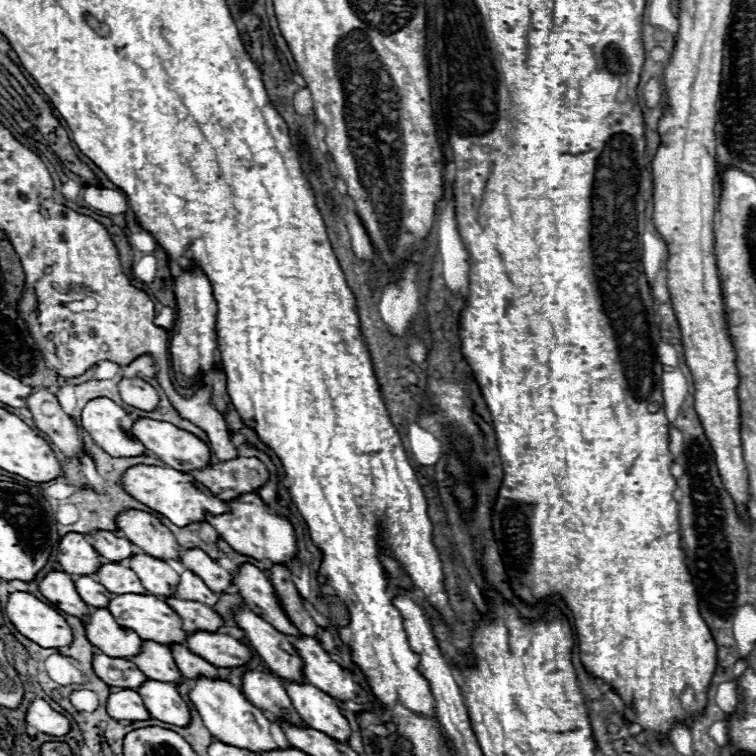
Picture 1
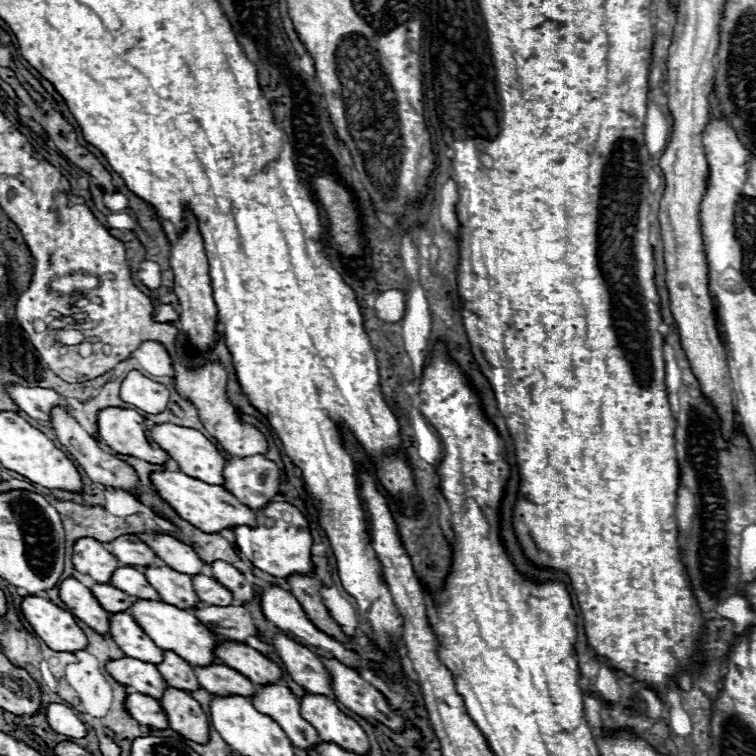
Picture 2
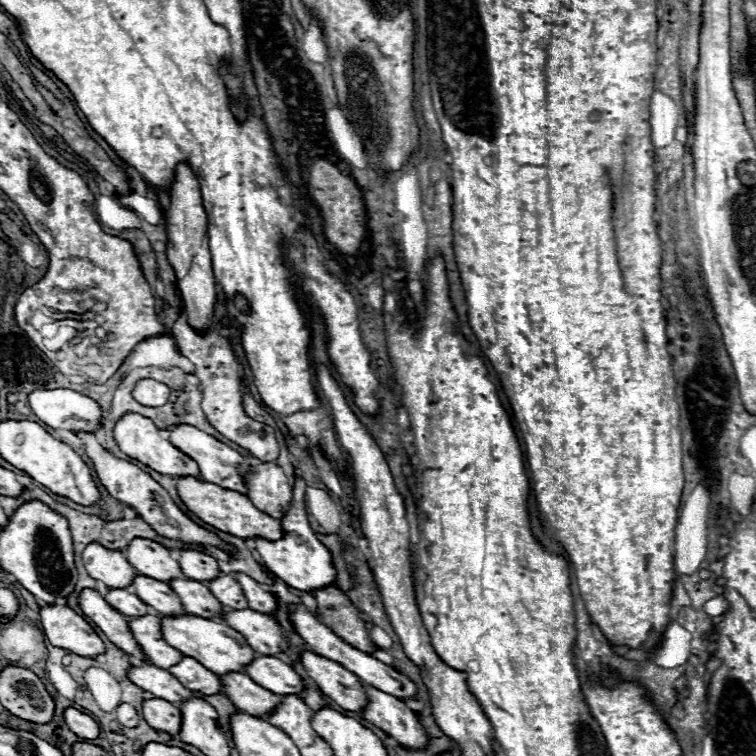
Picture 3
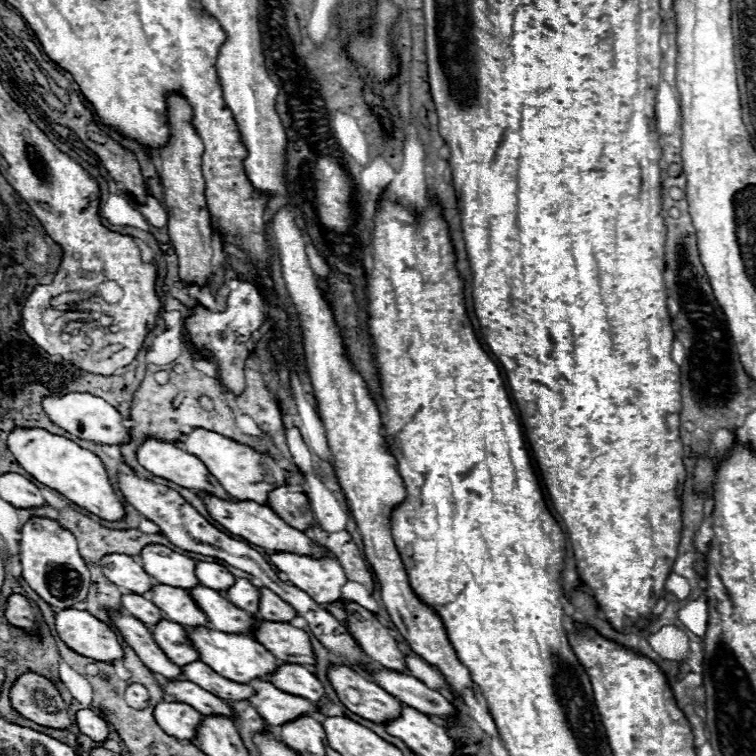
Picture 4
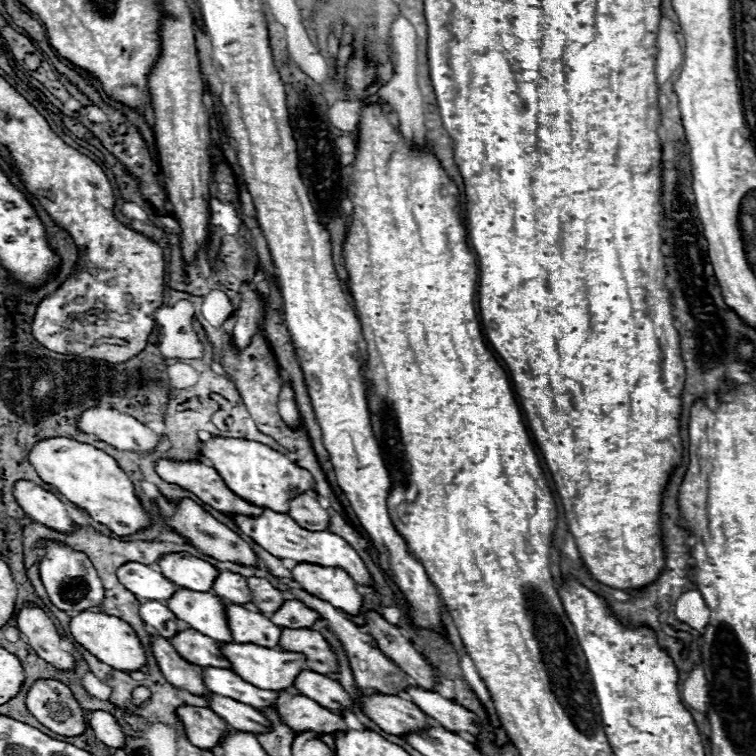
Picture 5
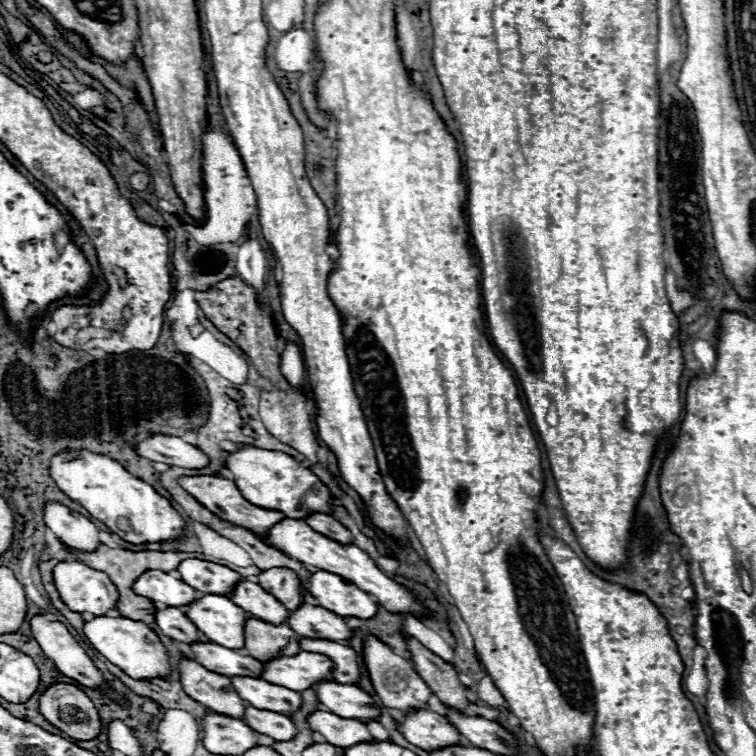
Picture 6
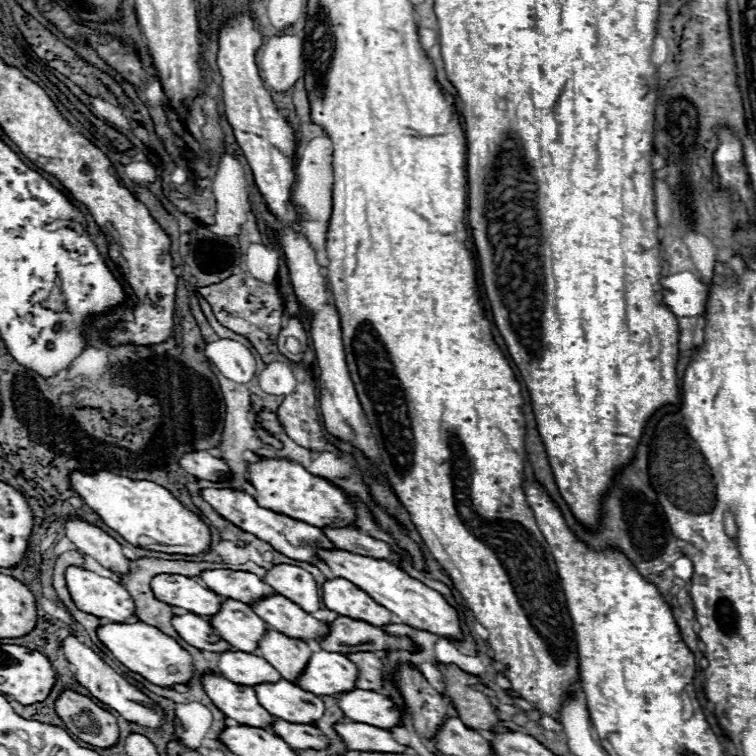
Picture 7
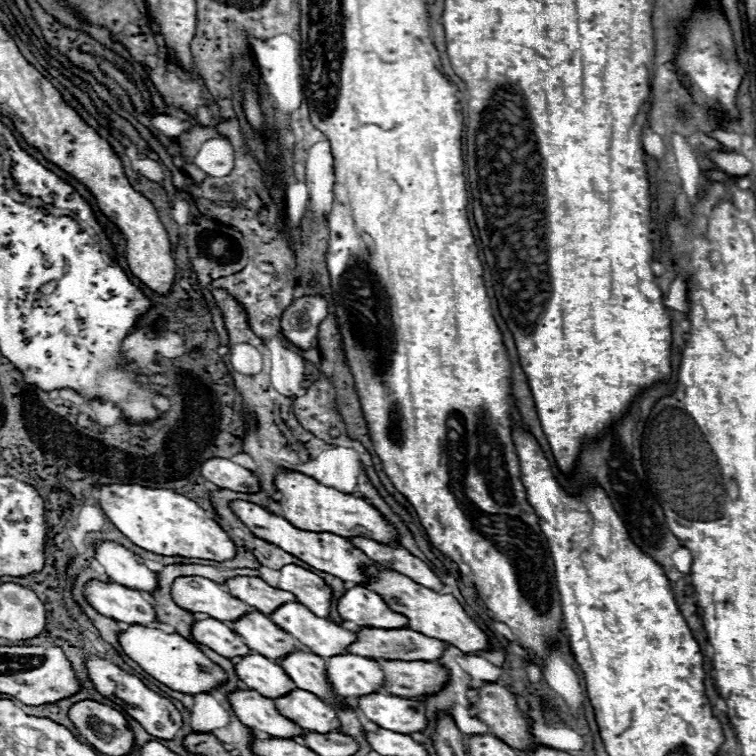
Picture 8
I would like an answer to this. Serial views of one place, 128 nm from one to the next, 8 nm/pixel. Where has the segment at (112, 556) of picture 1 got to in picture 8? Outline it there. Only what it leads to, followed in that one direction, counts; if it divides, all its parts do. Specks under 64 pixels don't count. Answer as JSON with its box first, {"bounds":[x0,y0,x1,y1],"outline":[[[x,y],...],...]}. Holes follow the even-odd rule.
{"bounds":[224,576,296,616],"outline":[[[248,576],[232,578],[224,586],[228,588],[228,592],[232,592],[232,596],[240,596],[240,600],[244,600],[246,604],[252,604],[256,610],[264,612],[266,616],[270,616],[280,604],[296,600],[292,592],[272,588],[260,578],[248,578]]]}

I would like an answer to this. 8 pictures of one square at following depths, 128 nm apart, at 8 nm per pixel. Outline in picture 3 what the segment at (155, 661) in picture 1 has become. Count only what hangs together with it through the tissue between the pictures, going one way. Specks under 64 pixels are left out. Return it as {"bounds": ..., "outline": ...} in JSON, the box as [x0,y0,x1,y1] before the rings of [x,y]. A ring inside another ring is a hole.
{"bounds":[168,656,222,696],"outline":[[[184,656],[176,666],[168,668],[168,672],[172,672],[172,676],[176,676],[186,688],[194,692],[202,692],[208,696],[222,692],[220,678],[190,656]]]}

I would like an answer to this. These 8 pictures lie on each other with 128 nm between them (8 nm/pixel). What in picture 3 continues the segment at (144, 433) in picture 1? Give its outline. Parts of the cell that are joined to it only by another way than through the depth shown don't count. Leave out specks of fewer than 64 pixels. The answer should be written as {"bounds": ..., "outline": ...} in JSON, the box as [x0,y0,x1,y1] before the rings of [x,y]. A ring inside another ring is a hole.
{"bounds":[170,424,248,494],"outline":[[[180,424],[174,430],[170,430],[170,442],[176,448],[180,448],[186,456],[192,456],[192,460],[196,460],[196,464],[200,468],[202,480],[206,480],[210,484],[216,484],[220,488],[234,490],[234,492],[244,492],[244,494],[248,492],[246,482],[244,482],[244,474],[248,472],[248,470],[244,470],[246,458],[238,450],[226,446],[224,442],[216,440],[214,436],[210,436],[210,434],[206,434],[206,432],[198,430],[198,428],[194,428],[190,424]]]}

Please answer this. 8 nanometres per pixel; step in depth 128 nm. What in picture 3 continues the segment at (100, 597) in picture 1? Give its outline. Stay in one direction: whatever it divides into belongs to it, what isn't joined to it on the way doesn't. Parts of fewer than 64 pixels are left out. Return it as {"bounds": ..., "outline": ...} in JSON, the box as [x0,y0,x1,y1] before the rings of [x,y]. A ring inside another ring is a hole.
{"bounds":[104,588,148,616],"outline":[[[114,588],[104,598],[112,608],[122,612],[124,616],[146,616],[148,614],[148,606],[136,594],[130,594],[128,590]]]}

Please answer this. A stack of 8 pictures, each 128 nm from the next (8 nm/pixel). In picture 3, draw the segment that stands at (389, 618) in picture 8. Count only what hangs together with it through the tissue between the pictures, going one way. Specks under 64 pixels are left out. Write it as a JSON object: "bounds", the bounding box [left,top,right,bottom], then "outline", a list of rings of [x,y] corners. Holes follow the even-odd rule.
{"bounds":[256,478,336,592],"outline":[[[296,478],[294,482],[294,500],[290,510],[286,512],[286,516],[282,518],[282,528],[284,528],[284,538],[278,542],[268,542],[264,538],[256,538],[256,550],[260,554],[260,558],[264,560],[264,564],[280,578],[284,580],[288,586],[304,590],[304,592],[314,592],[326,586],[334,586],[336,584],[336,568],[332,564],[332,552],[318,542],[314,530],[308,524],[308,516],[306,516],[306,506],[304,506],[304,490],[306,490],[306,482],[302,478]]]}

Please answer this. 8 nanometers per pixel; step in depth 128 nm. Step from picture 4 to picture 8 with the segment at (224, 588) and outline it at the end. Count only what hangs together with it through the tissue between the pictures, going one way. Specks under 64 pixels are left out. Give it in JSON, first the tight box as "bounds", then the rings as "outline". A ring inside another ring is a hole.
{"bounds":[270,602,356,660],"outline":[[[298,602],[282,604],[276,612],[270,614],[270,620],[298,638],[304,646],[308,646],[316,656],[322,656],[324,660],[346,654],[346,648],[356,642],[356,634],[352,630],[318,618]]]}

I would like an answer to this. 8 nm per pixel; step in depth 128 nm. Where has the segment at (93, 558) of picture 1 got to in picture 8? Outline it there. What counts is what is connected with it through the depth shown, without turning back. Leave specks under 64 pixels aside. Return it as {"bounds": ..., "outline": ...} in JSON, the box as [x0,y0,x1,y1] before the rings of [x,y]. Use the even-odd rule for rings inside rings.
{"bounds":[172,576,256,622],"outline":[[[200,576],[176,578],[172,586],[172,598],[182,608],[188,608],[190,612],[208,614],[220,622],[234,622],[240,616],[256,610],[226,592],[220,584]]]}

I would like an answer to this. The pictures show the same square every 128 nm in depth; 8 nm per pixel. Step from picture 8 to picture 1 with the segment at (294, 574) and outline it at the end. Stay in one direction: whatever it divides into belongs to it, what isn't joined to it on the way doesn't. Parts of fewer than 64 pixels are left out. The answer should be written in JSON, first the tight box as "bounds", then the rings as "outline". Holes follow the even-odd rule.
{"bounds":[176,570,218,606],"outline":[[[184,570],[180,574],[180,584],[176,588],[176,596],[180,596],[180,600],[200,600],[202,604],[214,606],[218,602],[218,594],[212,592],[200,576],[196,576],[190,570]]]}

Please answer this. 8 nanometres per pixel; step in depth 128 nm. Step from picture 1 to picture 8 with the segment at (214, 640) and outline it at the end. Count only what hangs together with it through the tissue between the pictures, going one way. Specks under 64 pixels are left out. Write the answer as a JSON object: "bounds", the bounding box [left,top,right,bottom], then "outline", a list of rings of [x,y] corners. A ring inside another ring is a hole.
{"bounds":[358,694,430,732],"outline":[[[392,694],[360,696],[358,708],[364,712],[368,720],[392,732],[422,732],[428,728],[430,722],[426,716],[426,708],[420,702]]]}

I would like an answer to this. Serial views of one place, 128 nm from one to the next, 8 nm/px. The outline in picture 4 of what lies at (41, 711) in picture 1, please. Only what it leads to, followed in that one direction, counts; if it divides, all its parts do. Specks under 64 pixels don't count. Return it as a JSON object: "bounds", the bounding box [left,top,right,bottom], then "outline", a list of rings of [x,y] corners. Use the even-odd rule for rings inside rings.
{"bounds":[76,708,110,742],"outline":[[[84,708],[76,712],[76,724],[82,734],[90,736],[94,742],[104,742],[110,734],[110,726],[104,718],[100,718],[96,712]]]}

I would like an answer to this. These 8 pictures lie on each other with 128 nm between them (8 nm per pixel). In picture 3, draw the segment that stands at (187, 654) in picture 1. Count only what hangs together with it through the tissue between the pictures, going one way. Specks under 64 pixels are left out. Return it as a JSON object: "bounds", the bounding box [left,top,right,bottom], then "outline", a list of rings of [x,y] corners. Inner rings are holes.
{"bounds":[220,672,282,716],"outline":[[[244,672],[226,674],[220,676],[220,680],[224,684],[224,694],[234,702],[234,706],[244,712],[252,712],[252,716],[268,716],[282,700],[282,696],[262,688]]]}

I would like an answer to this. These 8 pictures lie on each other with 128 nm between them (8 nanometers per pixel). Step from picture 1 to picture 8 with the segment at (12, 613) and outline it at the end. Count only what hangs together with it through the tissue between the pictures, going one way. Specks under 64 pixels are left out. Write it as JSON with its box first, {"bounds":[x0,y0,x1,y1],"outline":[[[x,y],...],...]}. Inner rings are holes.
{"bounds":[120,626,228,694],"outline":[[[130,626],[126,632],[120,634],[120,646],[124,654],[128,654],[134,662],[138,662],[152,678],[166,684],[168,688],[184,694],[200,694],[218,688],[228,680],[228,674],[212,662],[194,642],[180,634],[164,634],[158,628],[146,626]]]}

